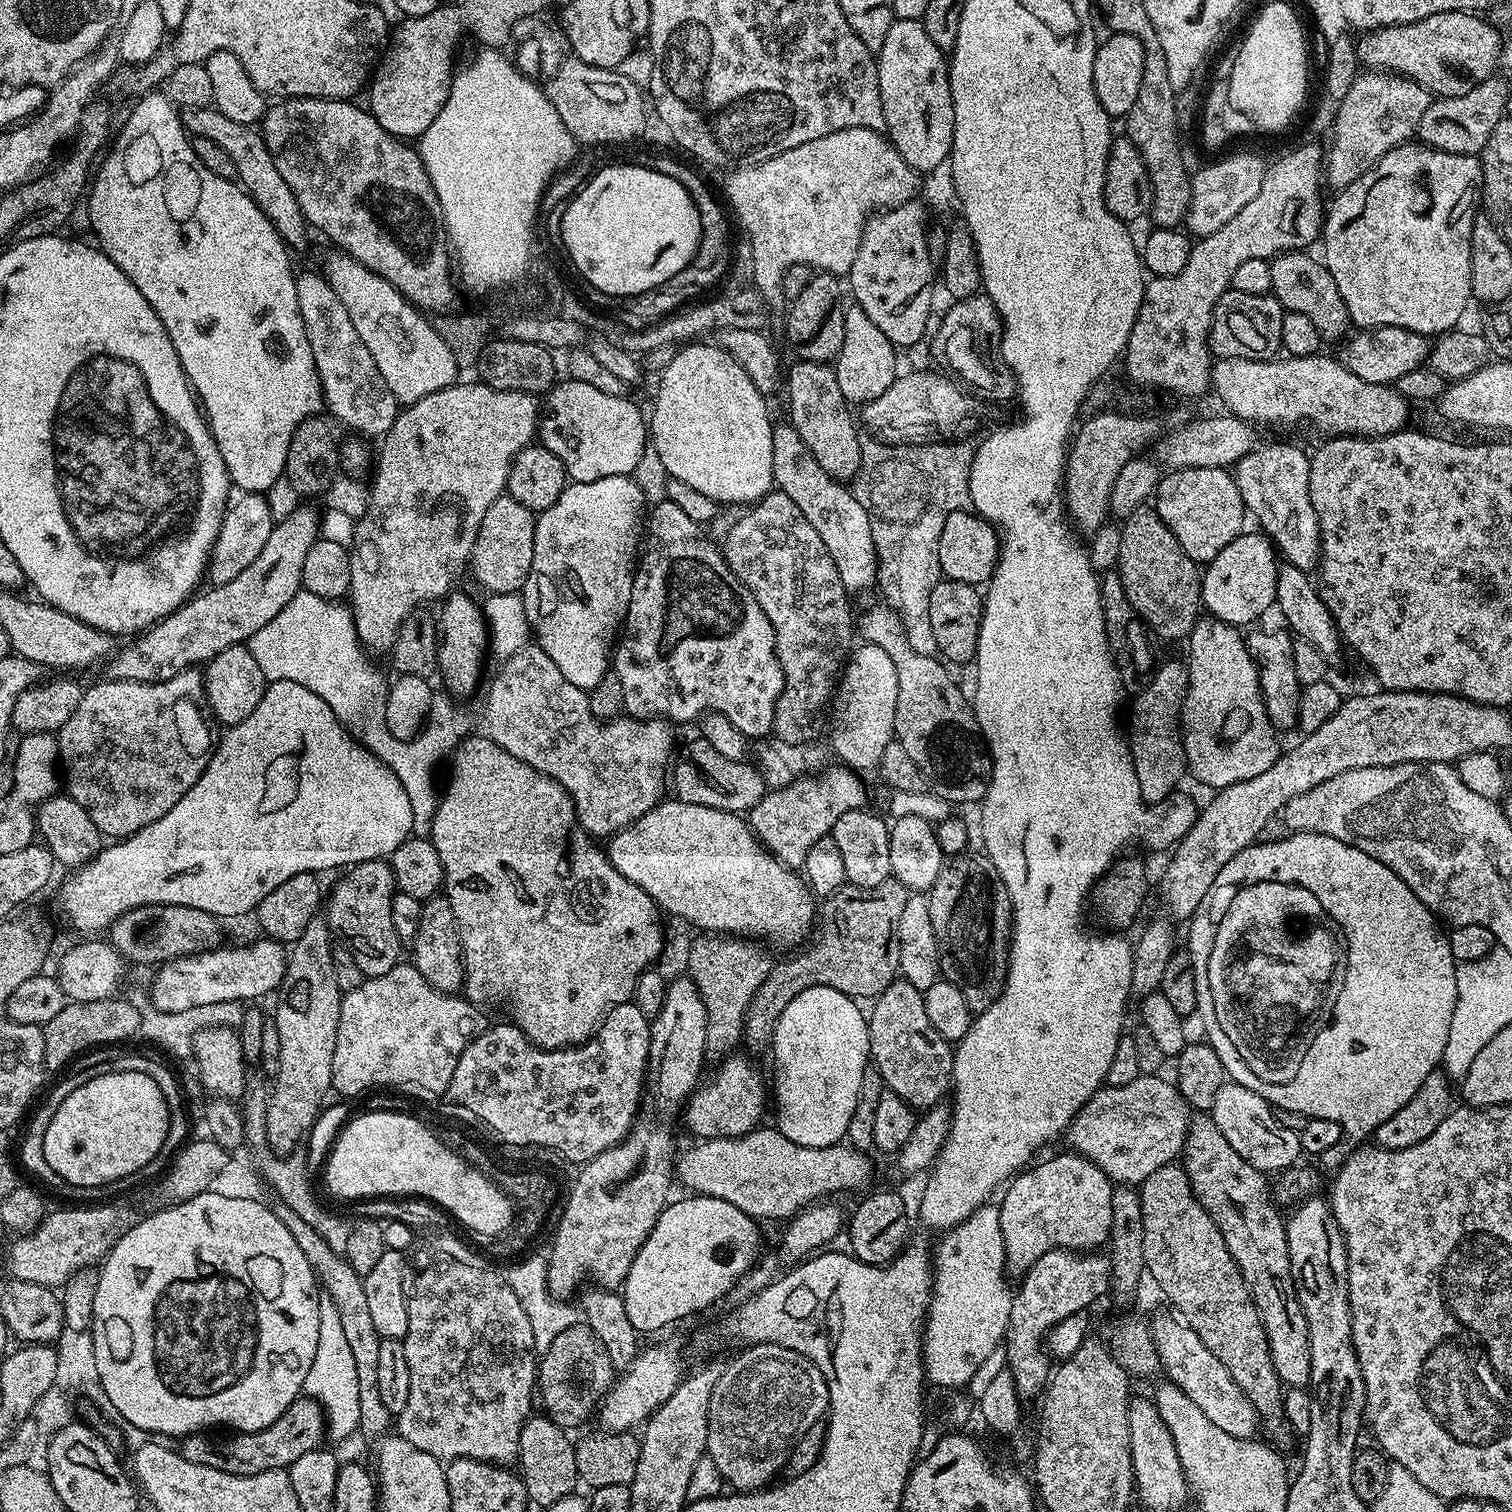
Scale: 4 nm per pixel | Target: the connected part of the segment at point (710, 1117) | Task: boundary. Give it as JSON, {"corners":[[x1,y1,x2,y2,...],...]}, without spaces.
{"corners":[[725,1055,719,1061,720,1069,713,1074,712,1081,699,1085,694,1096,696,1112,683,1113,682,1120,701,1141,719,1140,722,1136,745,1136,763,1121,760,1119,764,1116,764,1080,750,1057,736,1055]]}

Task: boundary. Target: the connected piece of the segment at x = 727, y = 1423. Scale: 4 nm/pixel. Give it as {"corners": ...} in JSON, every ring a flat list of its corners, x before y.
{"corners":[[753,1344,741,1352,744,1352,741,1356,723,1365,718,1382,712,1387,706,1454,714,1466,718,1466,720,1479,725,1485,733,1484,733,1489,742,1492,755,1492,769,1487,777,1479,775,1476,781,1475,799,1436,819,1420,825,1419,828,1391,822,1370,794,1350,777,1344]]}

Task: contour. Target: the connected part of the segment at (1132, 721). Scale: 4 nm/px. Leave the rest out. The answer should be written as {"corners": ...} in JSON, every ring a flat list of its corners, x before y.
{"corners":[[1183,659,1168,660,1153,671,1143,688,1135,693,1132,717,1126,720,1128,748,1132,751,1138,786,1145,801,1154,804,1168,796,1170,790,1186,776,1182,713,1188,693,1188,666]]}

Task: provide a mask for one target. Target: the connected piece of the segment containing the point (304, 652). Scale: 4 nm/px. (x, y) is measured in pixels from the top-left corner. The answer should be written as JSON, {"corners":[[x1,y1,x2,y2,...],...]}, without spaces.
{"corners":[[300,590,288,605,266,626,262,626,250,640,246,647,254,654,254,662,262,666,262,674,265,681,285,680,286,682,298,682,298,686,306,686,306,690,314,690,326,706,339,718,341,724,352,733,355,739,365,744,368,736,374,734,386,734,386,698,389,681,383,674,371,664,369,653,360,643,351,607,344,602,323,600,314,594]]}

